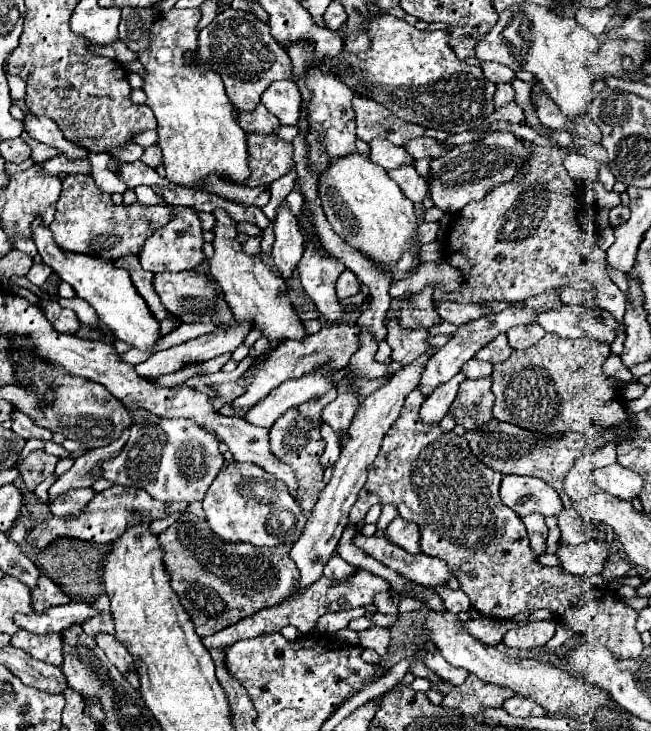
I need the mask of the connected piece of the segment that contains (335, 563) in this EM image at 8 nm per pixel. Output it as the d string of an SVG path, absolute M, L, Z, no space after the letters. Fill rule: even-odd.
M334 555L334 557L328 561L328 565L326 565L326 577L336 579L336 581L344 581L344 579L352 577L352 573L356 573L356 569L358 569L358 567L346 563L340 555Z

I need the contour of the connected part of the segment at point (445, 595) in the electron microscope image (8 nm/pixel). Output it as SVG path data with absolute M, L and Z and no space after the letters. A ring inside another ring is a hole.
M446 585L438 587L438 593L440 597L444 599L444 605L450 613L460 613L460 611L468 611L470 609L470 601L468 601L468 595L464 591L452 591L448 589Z

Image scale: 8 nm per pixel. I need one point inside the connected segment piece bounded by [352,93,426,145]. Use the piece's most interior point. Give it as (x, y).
(374, 122)

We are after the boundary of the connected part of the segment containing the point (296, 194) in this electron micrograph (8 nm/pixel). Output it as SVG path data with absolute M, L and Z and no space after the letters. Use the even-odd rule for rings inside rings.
M294 187L294 189L288 193L288 207L292 209L292 213L294 213L296 217L300 217L300 207L302 207L302 201L304 201L304 197L300 197L300 191Z

